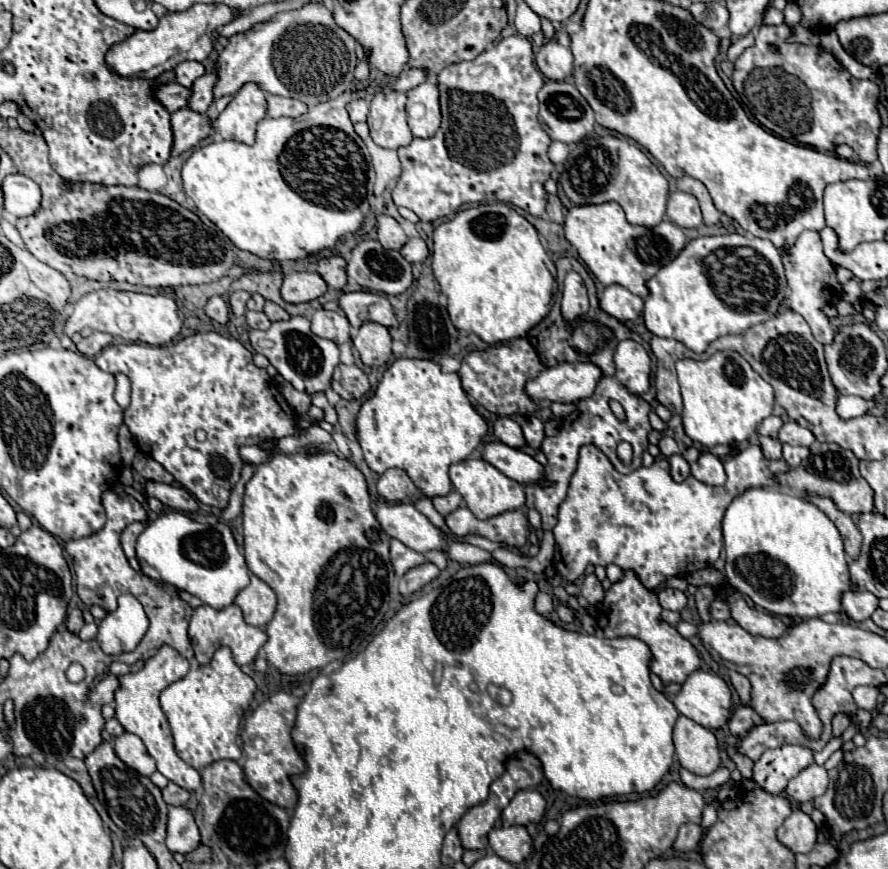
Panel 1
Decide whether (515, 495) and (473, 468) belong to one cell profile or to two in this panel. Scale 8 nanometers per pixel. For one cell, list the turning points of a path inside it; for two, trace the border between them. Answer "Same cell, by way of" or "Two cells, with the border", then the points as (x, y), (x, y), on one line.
Same cell, by way of (514, 496), (504, 485)

